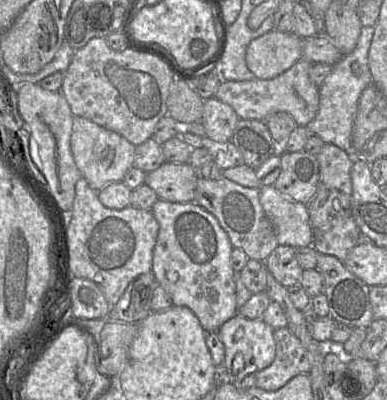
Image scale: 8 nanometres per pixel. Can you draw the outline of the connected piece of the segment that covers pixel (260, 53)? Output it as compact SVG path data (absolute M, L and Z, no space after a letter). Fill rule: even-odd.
M273 29L249 43L247 67L258 79L275 78L303 58L303 39Z

